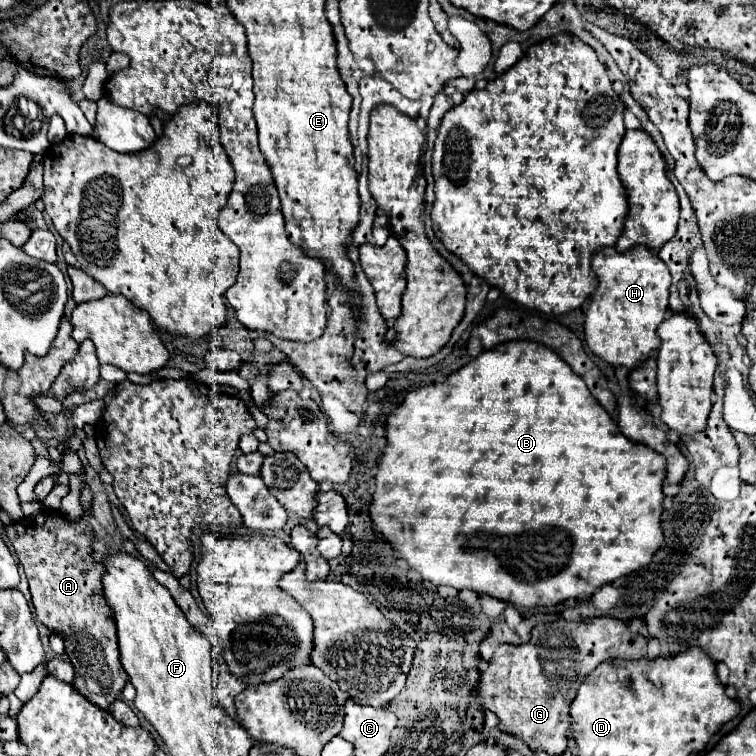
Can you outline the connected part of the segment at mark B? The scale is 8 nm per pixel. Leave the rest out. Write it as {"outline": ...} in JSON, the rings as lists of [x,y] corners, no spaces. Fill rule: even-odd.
{"outline":[[[517,340],[517,342],[511,342],[511,344],[499,344],[499,348],[493,348],[493,350],[487,350],[487,352],[481,352],[473,362],[469,362],[467,366],[463,366],[459,372],[451,374],[449,380],[445,384],[431,384],[431,386],[423,386],[423,388],[417,388],[417,390],[411,390],[403,404],[399,408],[395,408],[387,420],[385,420],[385,428],[387,428],[387,446],[381,454],[381,460],[379,460],[379,472],[375,476],[375,492],[373,492],[373,502],[369,506],[369,516],[373,520],[373,528],[383,534],[383,538],[399,552],[399,556],[403,560],[407,560],[407,564],[417,570],[421,574],[423,580],[435,584],[435,586],[453,586],[455,590],[463,590],[463,588],[469,588],[477,594],[487,594],[487,596],[493,596],[497,600],[503,600],[503,602],[509,602],[517,608],[535,608],[535,606],[553,606],[553,604],[559,604],[559,602],[565,602],[569,598],[575,598],[575,600],[581,600],[585,596],[591,596],[597,588],[601,588],[603,584],[609,584],[609,582],[615,582],[617,578],[621,576],[627,576],[635,570],[639,570],[641,566],[647,566],[655,554],[655,550],[659,548],[659,544],[663,544],[663,530],[661,530],[661,486],[663,486],[663,480],[665,480],[665,464],[663,464],[663,456],[651,452],[651,448],[643,448],[643,444],[631,444],[617,428],[617,424],[611,420],[611,416],[603,410],[603,406],[593,398],[593,394],[589,392],[587,384],[583,382],[581,376],[577,376],[571,366],[567,362],[563,362],[553,350],[549,350],[547,346],[543,344],[537,344],[537,342],[527,342],[527,340]]]}

